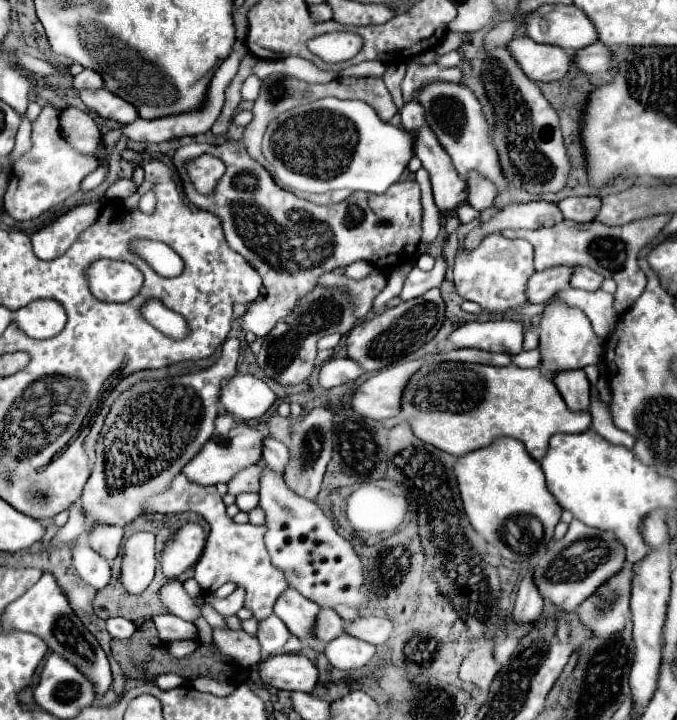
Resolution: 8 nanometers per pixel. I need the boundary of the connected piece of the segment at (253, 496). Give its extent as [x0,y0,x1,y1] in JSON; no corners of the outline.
[236,492,258,512]

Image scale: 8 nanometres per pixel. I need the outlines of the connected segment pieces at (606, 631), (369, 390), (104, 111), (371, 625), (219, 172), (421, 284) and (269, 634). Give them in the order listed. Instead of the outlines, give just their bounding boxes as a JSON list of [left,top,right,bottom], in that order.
[[576,562,632,638],[352,360,422,420],[78,88,138,124],[344,616,392,646],[186,154,224,194],[400,254,446,300],[256,616,290,654]]

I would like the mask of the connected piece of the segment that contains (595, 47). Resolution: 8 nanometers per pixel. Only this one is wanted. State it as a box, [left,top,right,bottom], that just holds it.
[572,42,610,76]

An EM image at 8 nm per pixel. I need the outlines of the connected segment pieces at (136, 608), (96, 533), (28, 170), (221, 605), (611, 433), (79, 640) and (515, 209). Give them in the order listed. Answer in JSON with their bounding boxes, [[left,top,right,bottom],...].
[[94,568,168,620],[86,524,122,560],[4,106,100,220],[204,586,246,618],[590,390,634,448],[2,572,112,698],[462,202,564,248]]

